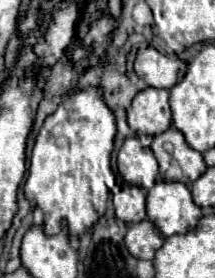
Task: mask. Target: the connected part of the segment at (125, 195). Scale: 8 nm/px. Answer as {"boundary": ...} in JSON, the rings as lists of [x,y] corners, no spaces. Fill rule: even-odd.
{"boundary":[[[119,183],[113,191],[113,207],[117,219],[125,223],[139,223],[147,217],[146,194],[149,190],[137,189],[135,185]]]}

